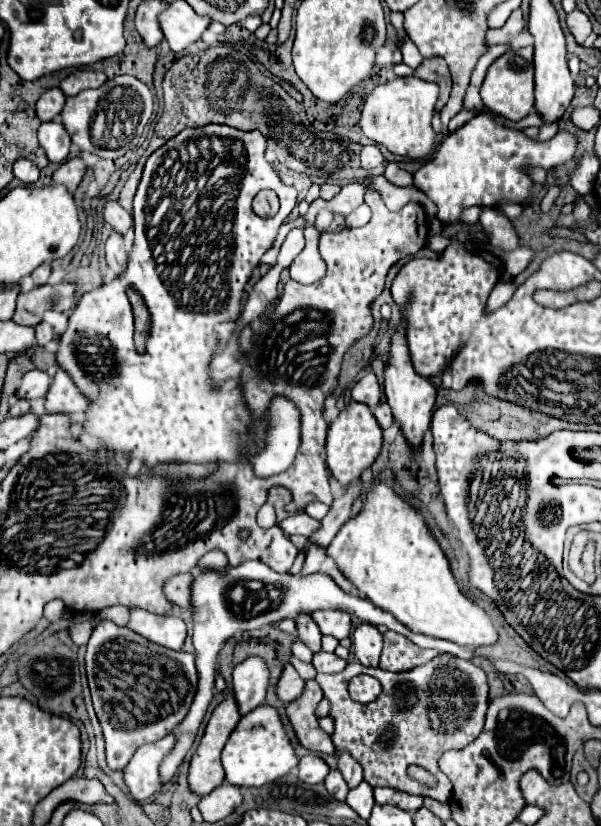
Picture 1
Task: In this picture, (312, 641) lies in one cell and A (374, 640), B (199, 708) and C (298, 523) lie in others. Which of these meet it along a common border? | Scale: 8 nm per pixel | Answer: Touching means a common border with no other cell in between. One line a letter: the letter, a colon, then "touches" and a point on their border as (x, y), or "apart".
A: apart
B: touches (302, 612)
C: apart

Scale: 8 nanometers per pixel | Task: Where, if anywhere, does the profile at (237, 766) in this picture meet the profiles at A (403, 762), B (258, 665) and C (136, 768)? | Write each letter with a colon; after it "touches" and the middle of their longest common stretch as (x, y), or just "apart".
A: apart
B: touches (252, 709)
C: apart

